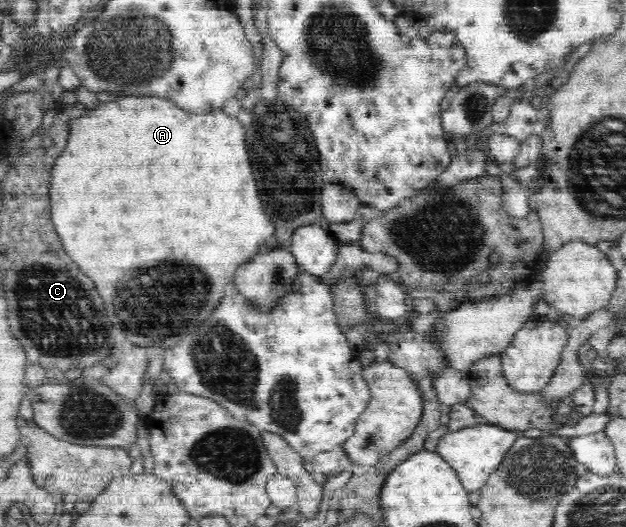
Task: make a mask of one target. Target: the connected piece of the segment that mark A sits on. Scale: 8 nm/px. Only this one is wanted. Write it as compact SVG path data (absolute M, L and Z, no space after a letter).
M118 96L115 101L101 103L96 109L90 110L88 116L72 120L68 144L52 168L49 190L51 220L70 259L78 264L78 268L82 268L82 272L86 272L86 276L92 278L102 300L106 302L104 322L110 328L116 324L124 328L132 344L172 348L174 344L198 332L200 326L212 316L218 302L224 298L226 286L233 282L238 266L257 255L260 246L274 234L274 225L264 214L262 200L254 182L248 148L244 146L246 138L242 127L236 118L230 118L220 110L188 113L185 109L180 110L180 106L169 97L160 96Z

